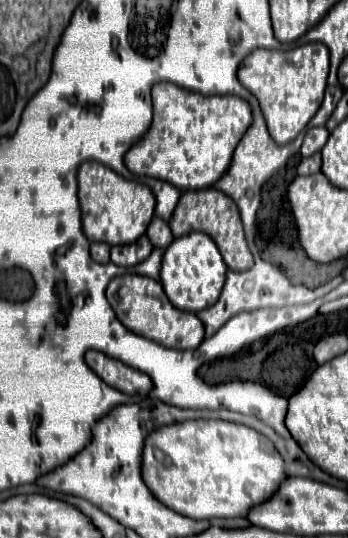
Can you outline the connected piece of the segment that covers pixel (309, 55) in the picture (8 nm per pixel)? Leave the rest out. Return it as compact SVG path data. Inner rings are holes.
M320 43L300 45L290 51L256 49L242 61L238 69L238 79L260 101L268 131L278 145L294 141L298 133L304 131L308 121L316 115L316 109L320 109L328 69L330 69L328 47Z

